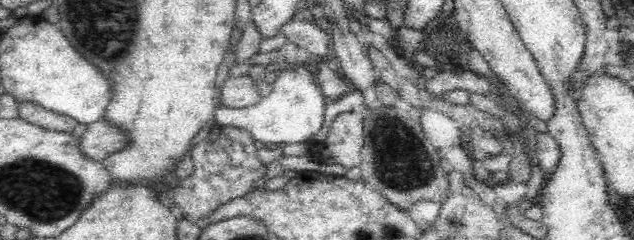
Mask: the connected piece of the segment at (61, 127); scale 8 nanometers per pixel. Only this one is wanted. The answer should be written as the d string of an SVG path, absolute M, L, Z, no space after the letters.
M17 99L17 114L31 124L38 124L46 129L59 132L71 132L78 122L67 115L54 113L49 109L27 99Z

